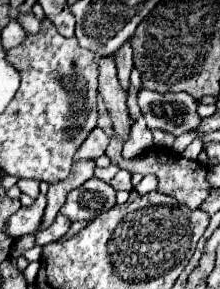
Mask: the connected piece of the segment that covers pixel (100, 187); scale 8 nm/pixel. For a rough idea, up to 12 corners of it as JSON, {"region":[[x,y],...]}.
{"region":[[91,178],[67,194],[71,222],[93,220],[115,206],[115,190]]}

